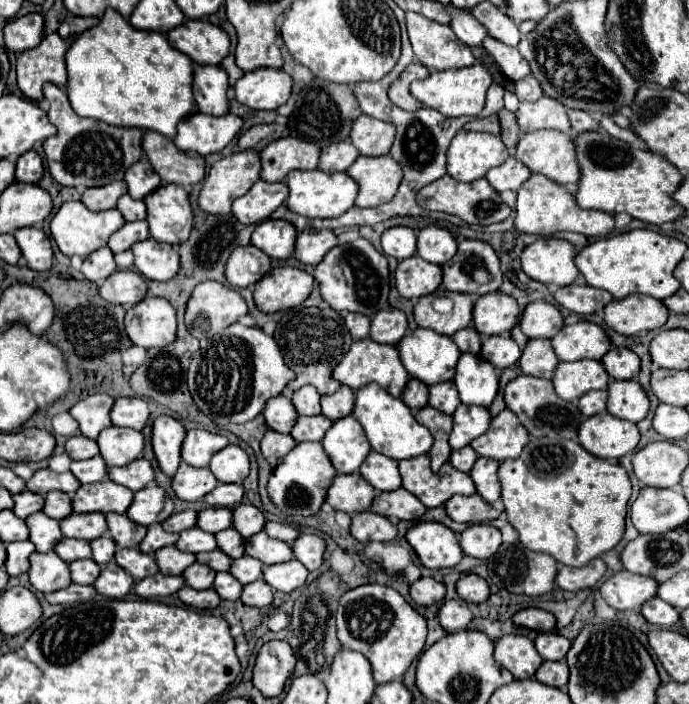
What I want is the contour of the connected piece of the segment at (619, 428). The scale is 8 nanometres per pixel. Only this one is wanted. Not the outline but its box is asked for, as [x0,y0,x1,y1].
[579,413,639,459]

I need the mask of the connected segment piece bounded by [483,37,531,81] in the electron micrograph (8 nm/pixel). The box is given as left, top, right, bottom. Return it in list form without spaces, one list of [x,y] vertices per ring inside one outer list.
[[[487,37],[483,41],[483,47],[493,55],[493,59],[499,63],[503,75],[511,81],[519,81],[531,75],[531,67],[529,63],[521,57],[521,53],[515,47],[509,47],[493,37]]]

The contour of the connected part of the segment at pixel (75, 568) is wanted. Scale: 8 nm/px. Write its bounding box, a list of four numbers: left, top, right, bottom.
[69,559,101,585]

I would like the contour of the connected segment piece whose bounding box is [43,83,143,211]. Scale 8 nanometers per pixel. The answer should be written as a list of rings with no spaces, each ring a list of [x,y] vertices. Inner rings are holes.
[[[53,83],[43,85],[43,95],[47,99],[49,121],[57,127],[57,135],[45,139],[43,149],[47,155],[47,169],[53,179],[63,187],[93,187],[85,189],[81,203],[91,211],[105,211],[117,205],[117,199],[127,193],[125,181],[121,181],[127,169],[137,163],[143,155],[141,129],[123,129],[113,127],[95,119],[85,119],[71,109],[67,93]],[[109,183],[109,185],[107,185]],[[105,185],[105,187],[103,187]]]

